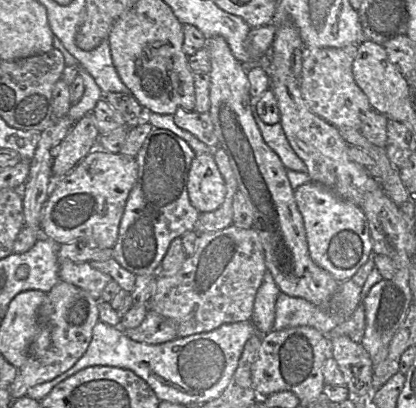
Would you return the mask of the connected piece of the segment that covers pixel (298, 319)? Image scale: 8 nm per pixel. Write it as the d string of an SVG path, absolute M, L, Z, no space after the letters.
M370 254L368 260L348 280L339 282L336 291L321 305L315 305L303 298L291 297L280 291L275 304L275 318L273 330L280 331L297 326L309 326L329 338L348 336L350 339L360 342L365 328L365 315L361 303L361 289L374 268L374 254Z

